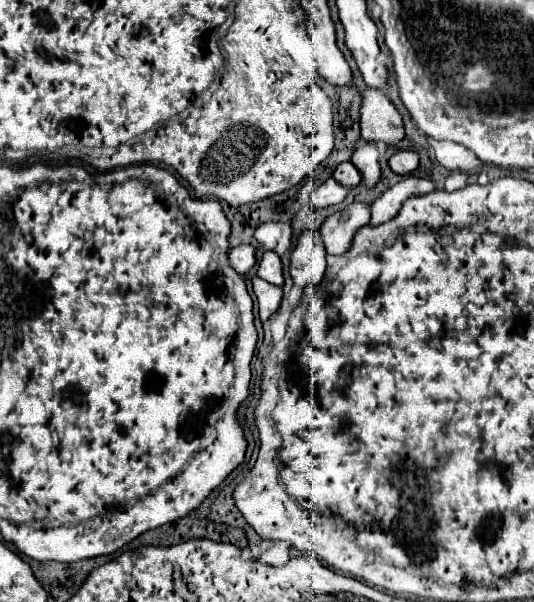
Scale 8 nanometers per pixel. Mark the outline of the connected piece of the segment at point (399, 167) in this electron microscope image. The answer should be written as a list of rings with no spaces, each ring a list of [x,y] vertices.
[[[399,150],[389,158],[389,166],[397,174],[409,174],[417,168],[417,164],[419,164],[419,156],[413,150]]]

